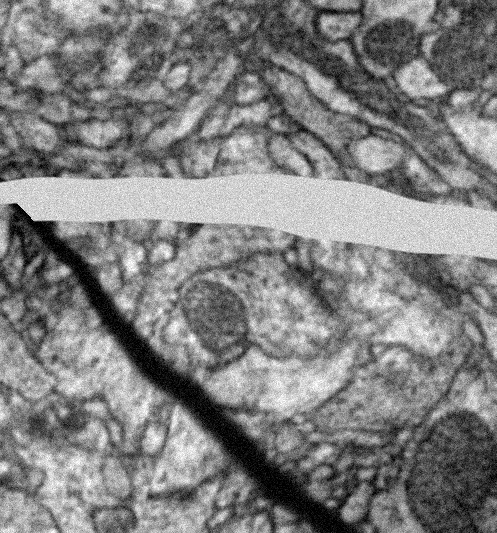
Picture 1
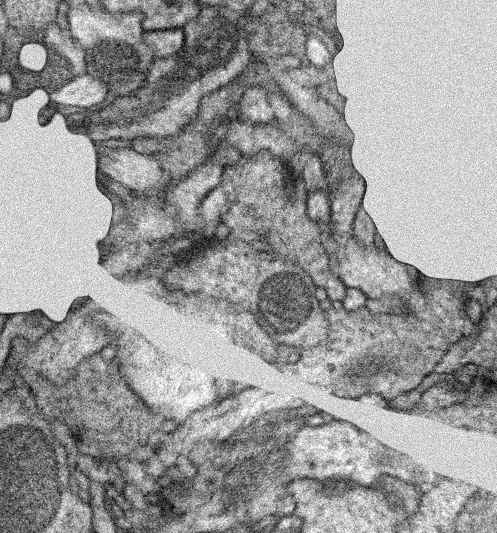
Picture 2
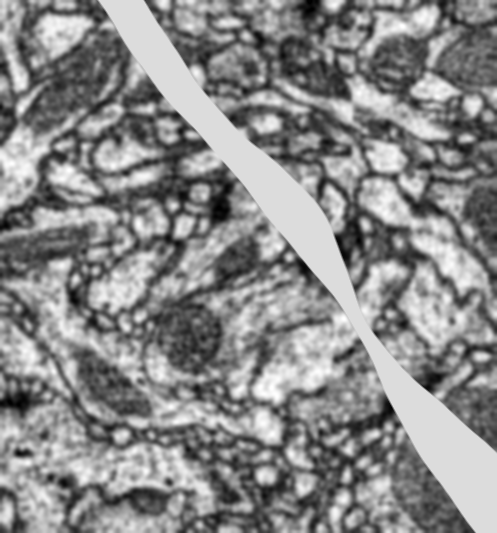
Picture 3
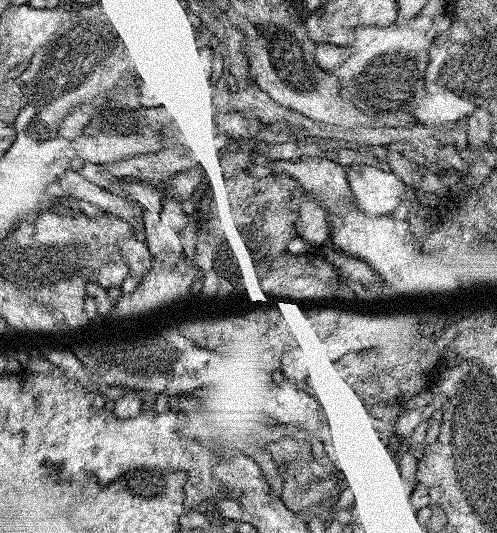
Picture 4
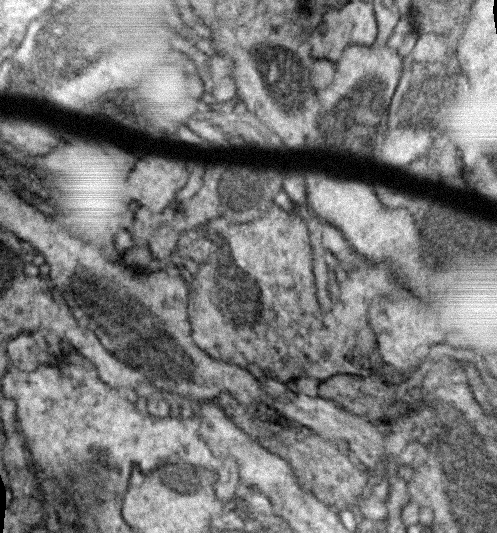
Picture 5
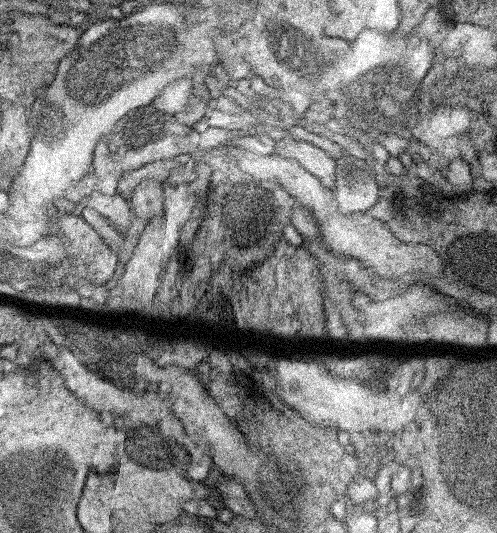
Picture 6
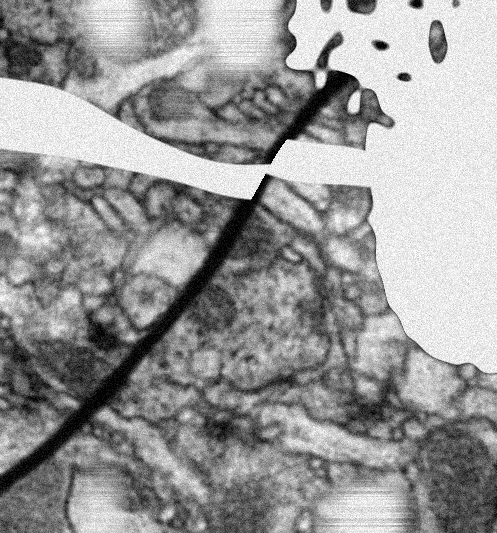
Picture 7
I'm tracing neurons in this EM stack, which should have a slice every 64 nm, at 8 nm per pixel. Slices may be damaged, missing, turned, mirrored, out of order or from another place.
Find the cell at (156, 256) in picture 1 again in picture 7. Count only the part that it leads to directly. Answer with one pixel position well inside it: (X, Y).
(186, 209)

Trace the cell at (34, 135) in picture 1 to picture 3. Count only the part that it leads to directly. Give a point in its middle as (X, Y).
(59, 171)

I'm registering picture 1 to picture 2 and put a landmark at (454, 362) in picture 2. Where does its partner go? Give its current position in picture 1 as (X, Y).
(71, 387)

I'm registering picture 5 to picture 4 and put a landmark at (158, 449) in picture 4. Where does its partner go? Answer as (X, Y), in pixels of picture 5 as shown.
(188, 449)

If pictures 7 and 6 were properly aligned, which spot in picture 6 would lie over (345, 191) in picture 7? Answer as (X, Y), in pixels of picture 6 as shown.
(350, 171)

